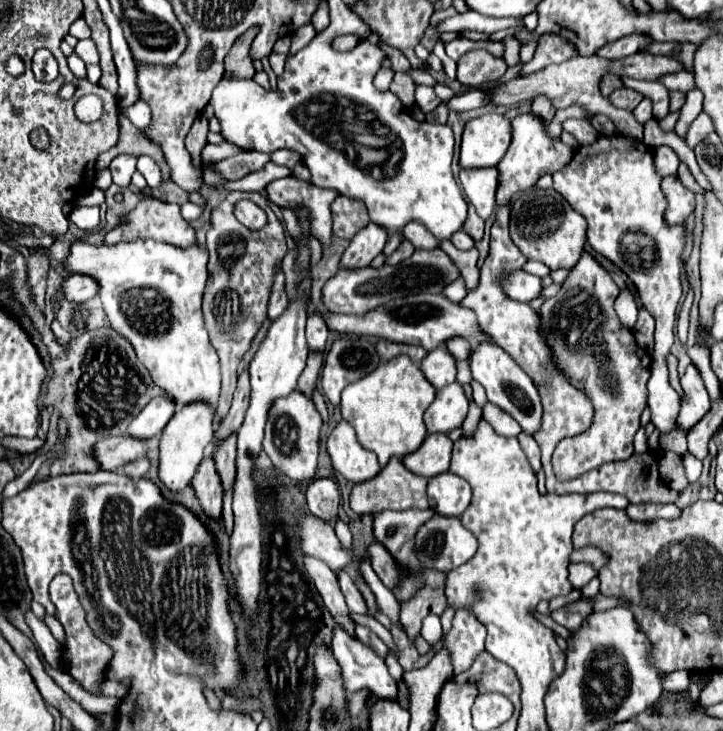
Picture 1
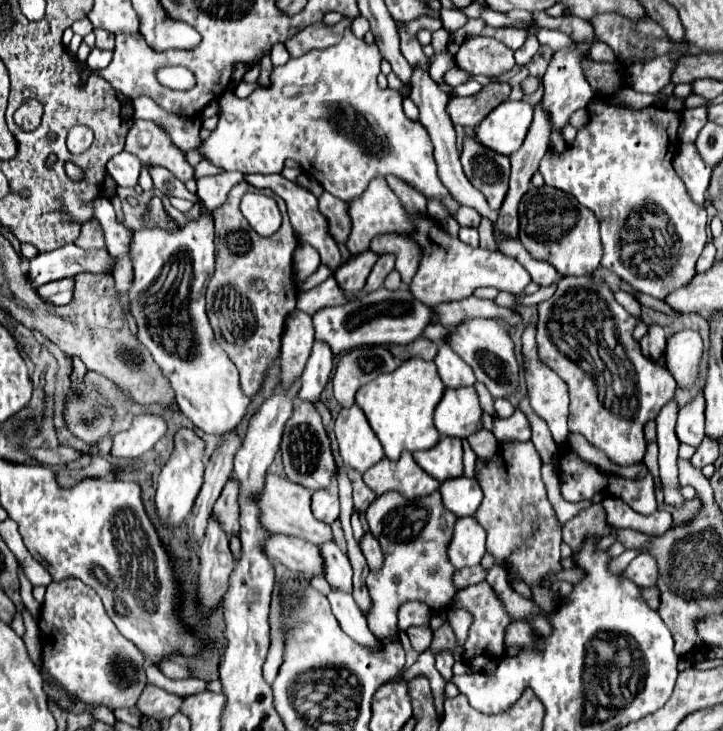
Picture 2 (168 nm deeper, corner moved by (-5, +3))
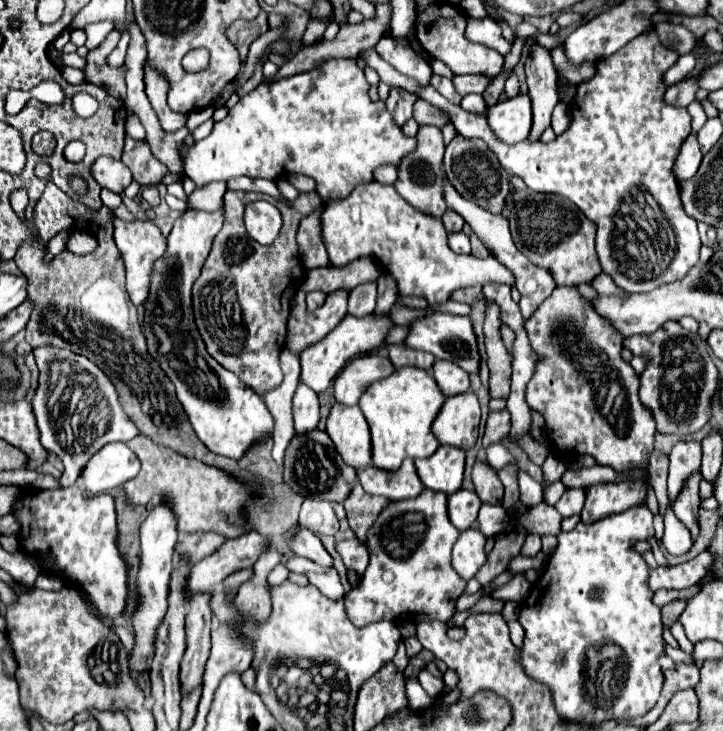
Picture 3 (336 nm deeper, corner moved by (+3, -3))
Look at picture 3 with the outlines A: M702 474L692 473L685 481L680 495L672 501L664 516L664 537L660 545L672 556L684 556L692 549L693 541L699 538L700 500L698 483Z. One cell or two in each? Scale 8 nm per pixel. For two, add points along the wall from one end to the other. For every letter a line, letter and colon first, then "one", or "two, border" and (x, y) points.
A: two, border (671, 506), (674, 514), (690, 533), (692, 541)

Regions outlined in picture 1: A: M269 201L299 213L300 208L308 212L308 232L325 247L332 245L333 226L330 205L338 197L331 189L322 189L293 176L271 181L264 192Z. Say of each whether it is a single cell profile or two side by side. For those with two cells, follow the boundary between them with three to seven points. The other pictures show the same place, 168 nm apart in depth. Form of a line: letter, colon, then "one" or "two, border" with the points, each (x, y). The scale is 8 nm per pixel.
A: one

